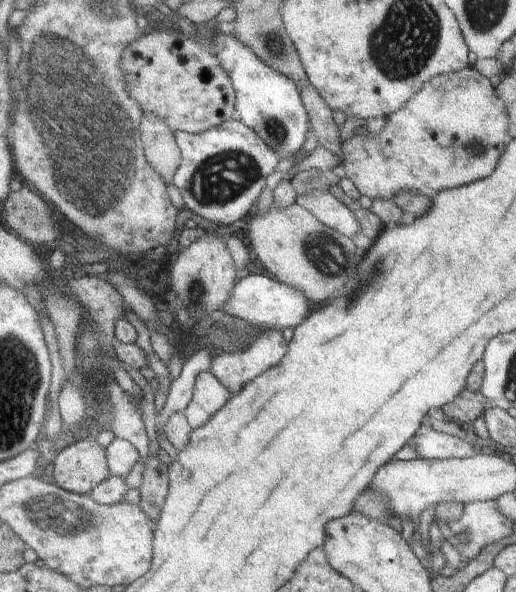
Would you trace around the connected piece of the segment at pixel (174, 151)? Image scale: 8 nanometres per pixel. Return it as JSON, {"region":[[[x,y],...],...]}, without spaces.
{"region":[[[148,111],[143,113],[139,133],[148,163],[166,179],[166,183],[172,184],[183,159],[175,132],[164,119]]]}

